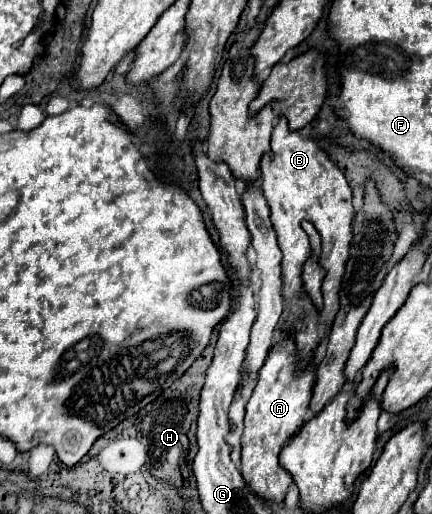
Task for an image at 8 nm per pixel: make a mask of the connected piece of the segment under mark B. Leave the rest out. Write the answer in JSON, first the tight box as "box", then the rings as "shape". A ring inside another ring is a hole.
{"box":[261,116,355,362],"shape":[[[279,116],[279,122],[271,136],[271,154],[265,154],[261,160],[261,188],[271,208],[271,222],[283,250],[283,296],[285,296],[285,318],[279,324],[281,328],[295,330],[297,350],[301,360],[307,362],[311,352],[319,346],[325,336],[327,326],[333,322],[335,312],[339,310],[339,286],[345,272],[345,262],[349,258],[351,242],[351,220],[355,216],[351,204],[351,186],[345,180],[339,166],[329,158],[329,154],[319,146],[311,136],[301,136],[299,130],[291,130],[285,116]],[[309,220],[315,224],[323,238],[321,266],[327,270],[323,280],[325,308],[321,312],[303,296],[301,288],[301,268],[309,258],[311,248],[307,244],[307,234],[301,228],[301,222]]]}

